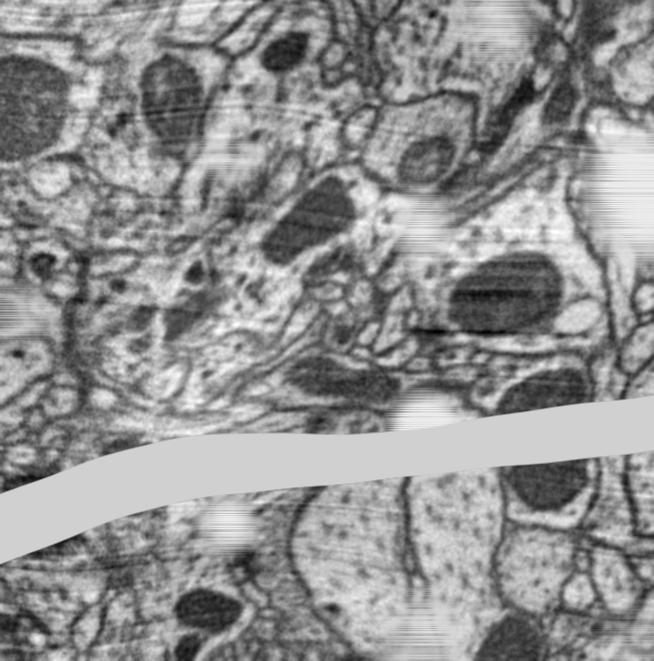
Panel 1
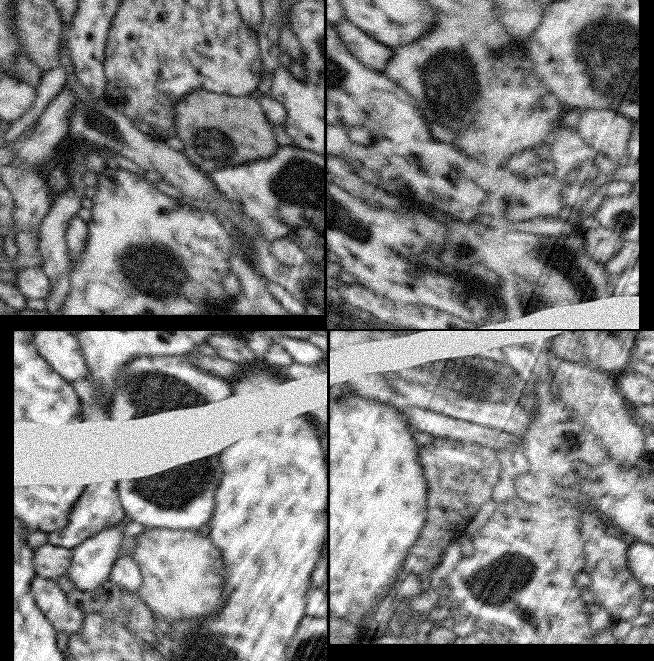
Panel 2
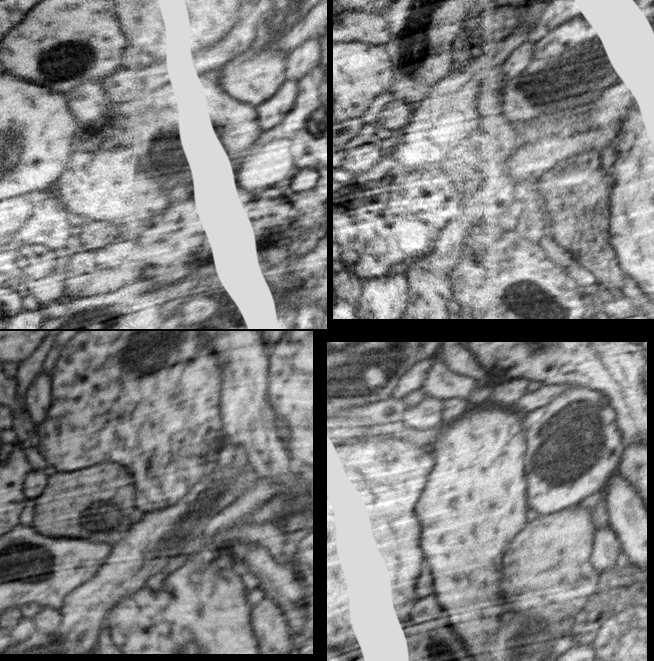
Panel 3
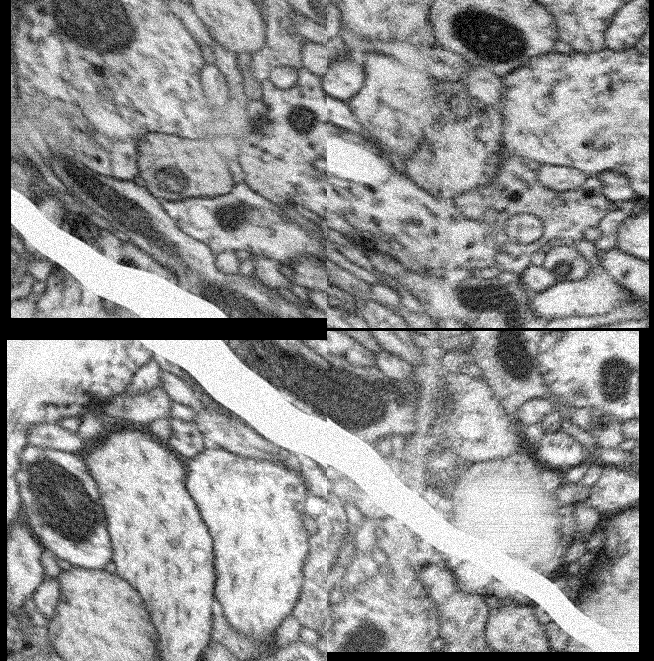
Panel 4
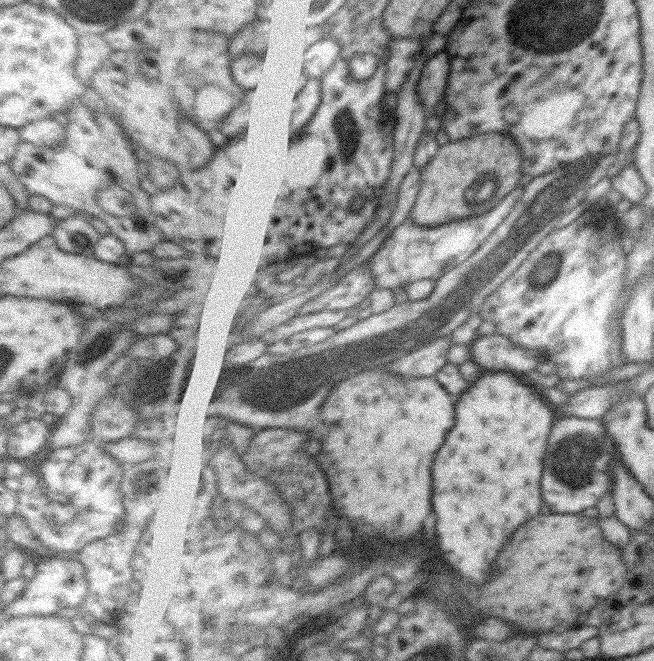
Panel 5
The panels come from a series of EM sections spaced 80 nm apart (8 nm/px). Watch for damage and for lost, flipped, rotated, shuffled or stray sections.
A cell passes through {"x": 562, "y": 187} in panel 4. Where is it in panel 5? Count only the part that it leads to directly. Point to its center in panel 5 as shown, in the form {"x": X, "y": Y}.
{"x": 43, "y": 133}

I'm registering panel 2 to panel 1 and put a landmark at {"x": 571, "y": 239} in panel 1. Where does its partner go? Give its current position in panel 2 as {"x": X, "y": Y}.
{"x": 98, "y": 224}

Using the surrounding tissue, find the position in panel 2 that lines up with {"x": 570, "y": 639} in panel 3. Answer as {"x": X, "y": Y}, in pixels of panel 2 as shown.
{"x": 166, "y": 652}

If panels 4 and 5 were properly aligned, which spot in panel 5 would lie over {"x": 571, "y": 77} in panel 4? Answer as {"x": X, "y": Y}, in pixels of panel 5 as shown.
{"x": 20, "y": 27}

